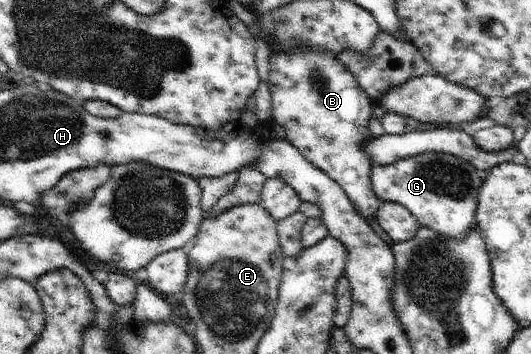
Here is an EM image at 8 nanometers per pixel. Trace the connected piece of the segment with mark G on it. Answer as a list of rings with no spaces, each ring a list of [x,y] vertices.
[[[429,152],[412,158],[398,161],[388,166],[375,166],[369,176],[373,193],[384,204],[396,203],[403,206],[420,226],[428,227],[439,235],[452,240],[464,240],[473,229],[478,208],[480,187],[485,181],[480,177],[480,170],[476,170],[464,159],[452,155]]]

